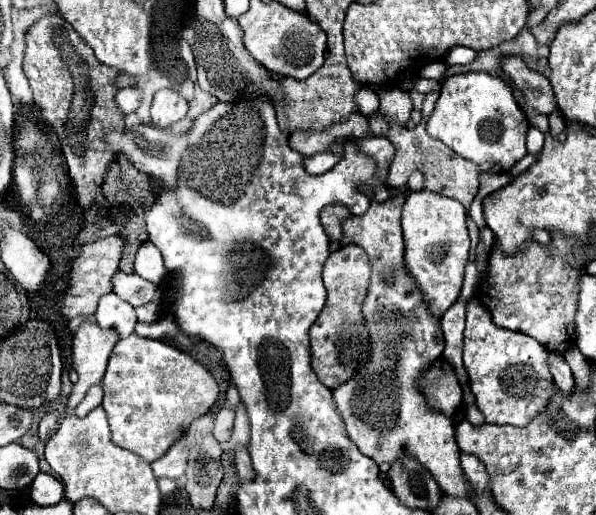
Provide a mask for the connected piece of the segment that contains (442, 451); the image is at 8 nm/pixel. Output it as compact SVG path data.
M401 192L385 202L371 200L363 216L351 216L343 222L343 242L361 246L373 264L369 292L363 302L363 316L371 338L371 358L351 380L333 390L333 398L347 424L349 438L365 456L379 464L391 464L405 450L429 468L445 494L469 498L469 484L463 480L459 466L453 420L425 408L425 398L415 388L421 370L443 354L443 338L441 324L429 316L403 264L401 208L405 198L407 196Z

